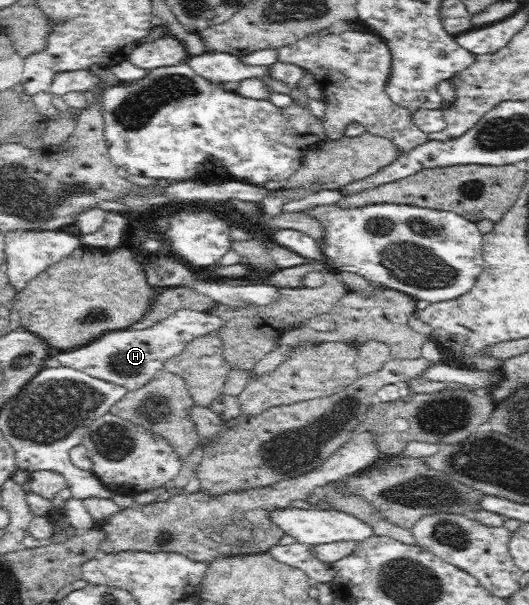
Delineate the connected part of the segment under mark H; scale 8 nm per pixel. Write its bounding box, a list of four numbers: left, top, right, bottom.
[54,310,224,391]

